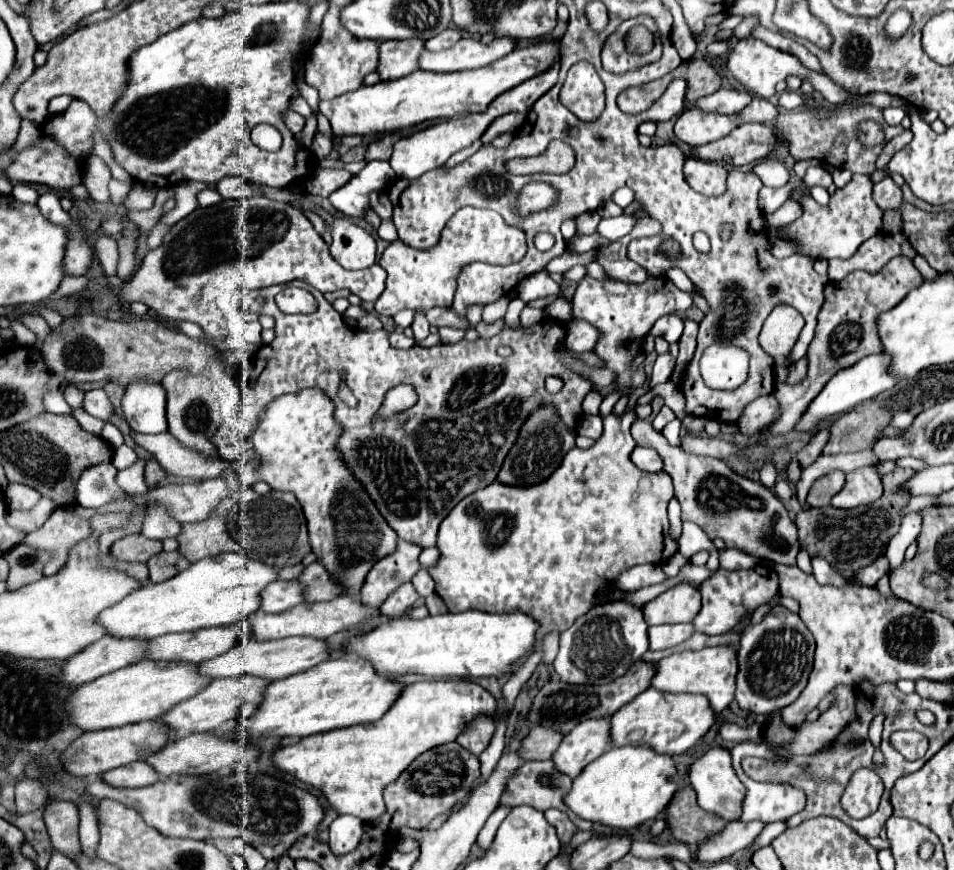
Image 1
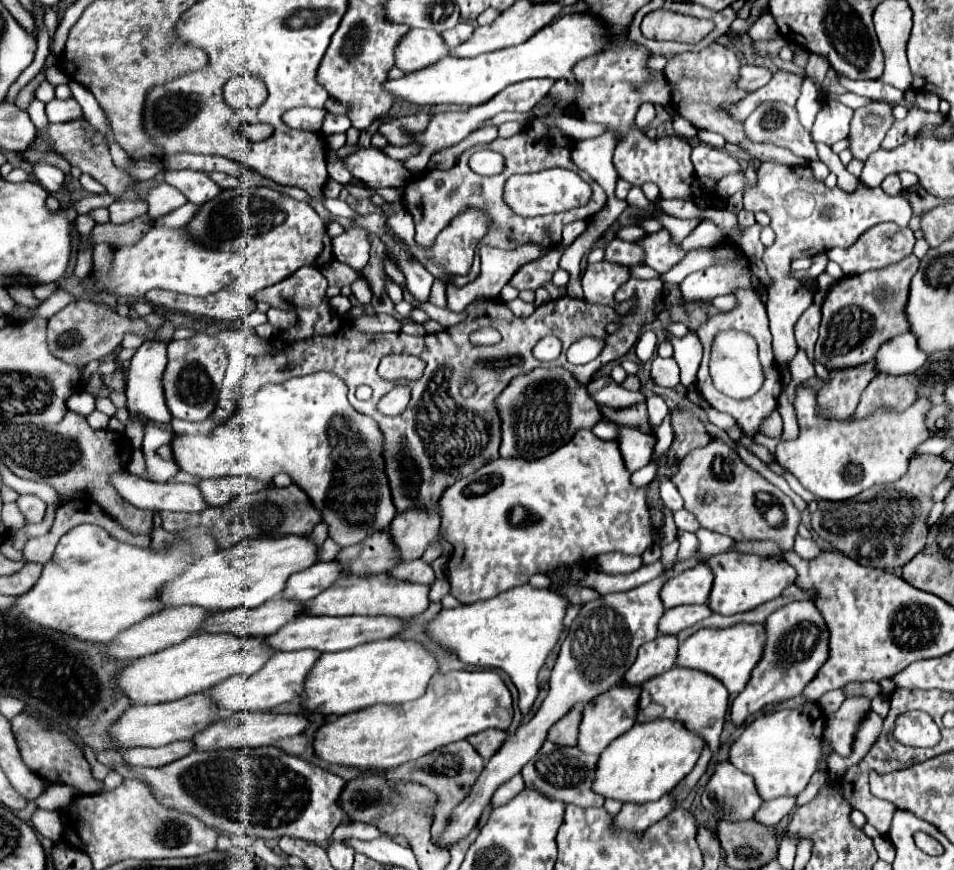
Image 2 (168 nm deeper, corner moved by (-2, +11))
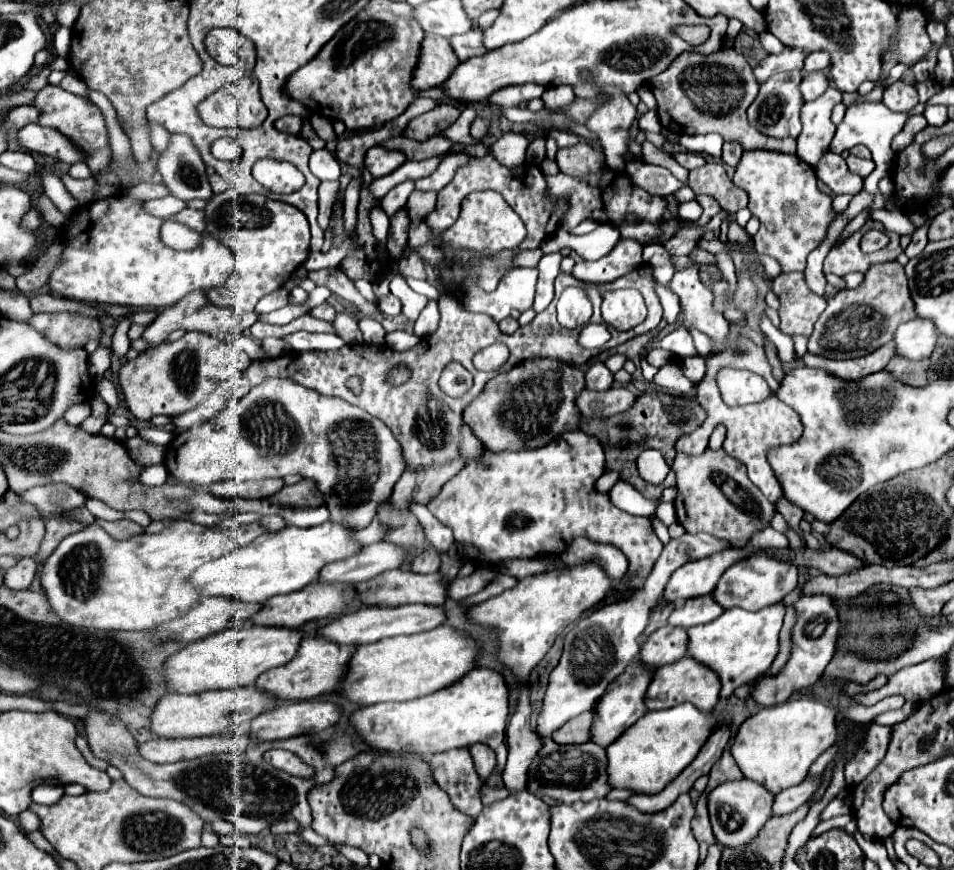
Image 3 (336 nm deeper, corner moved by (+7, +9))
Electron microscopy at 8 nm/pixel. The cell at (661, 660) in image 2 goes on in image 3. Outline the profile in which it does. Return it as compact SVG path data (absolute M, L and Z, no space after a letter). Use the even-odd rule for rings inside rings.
M666 625L646 637L640 647L640 663L654 671L656 667L680 661L686 655L686 641L688 635L684 629L674 629L672 625Z

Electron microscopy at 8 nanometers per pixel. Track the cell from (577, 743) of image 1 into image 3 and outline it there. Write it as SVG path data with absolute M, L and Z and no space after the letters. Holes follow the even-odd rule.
M638 661L630 663L630 669L626 669L626 673L622 673L620 677L616 677L606 693L600 697L598 705L594 707L594 723L590 727L590 741L600 745L600 747L608 747L614 739L620 737L620 733L630 727L632 723L636 723L644 713L644 693L648 689L652 673L646 673L646 669L642 669L642 665L638 665Z

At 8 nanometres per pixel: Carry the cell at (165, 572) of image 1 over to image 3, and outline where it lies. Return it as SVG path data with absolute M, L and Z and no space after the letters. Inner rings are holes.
M96 519L95 522L118 540L129 539L132 536L144 533L143 527L129 520L108 522L102 519Z

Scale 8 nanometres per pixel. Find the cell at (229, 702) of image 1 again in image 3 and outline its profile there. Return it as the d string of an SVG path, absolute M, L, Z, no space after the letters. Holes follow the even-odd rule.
M308 635L302 639L300 649L296 653L296 657L280 667L274 667L266 673L262 673L254 687L258 687L264 695L274 697L278 701L306 701L306 699L314 699L326 693L332 693L352 657L356 647L342 647L342 645L334 645L332 641L322 641L322 637L314 637Z

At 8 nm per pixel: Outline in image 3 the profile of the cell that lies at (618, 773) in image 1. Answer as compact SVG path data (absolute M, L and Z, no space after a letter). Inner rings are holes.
M678 705L664 711L648 711L634 725L630 725L614 743L606 747L608 783L614 789L628 789L632 793L656 795L670 781L674 781L698 755L700 747L712 733L718 721L716 711L702 713L694 705Z

